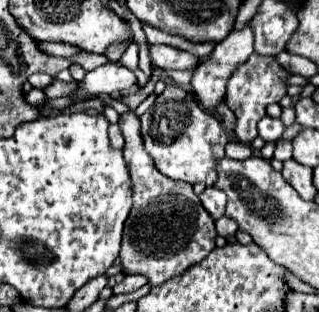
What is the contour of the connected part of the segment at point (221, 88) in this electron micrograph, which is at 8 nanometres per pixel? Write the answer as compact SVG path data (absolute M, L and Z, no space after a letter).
M251 21L243 27L243 29L235 29L227 35L227 39L223 39L221 43L215 45L213 53L209 55L209 59L201 61L195 69L195 75L191 79L191 87L193 87L193 93L197 97L197 101L201 101L203 109L207 111L213 111L215 105L219 105L223 99L225 99L225 85L227 85L227 79L231 77L233 69L243 63L249 55L253 53L253 29L251 29Z

